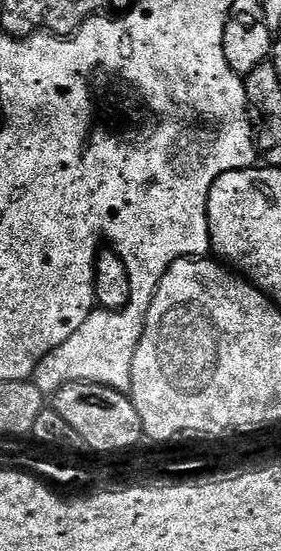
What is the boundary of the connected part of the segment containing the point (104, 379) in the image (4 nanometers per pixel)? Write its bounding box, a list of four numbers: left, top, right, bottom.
[32,286,150,395]

